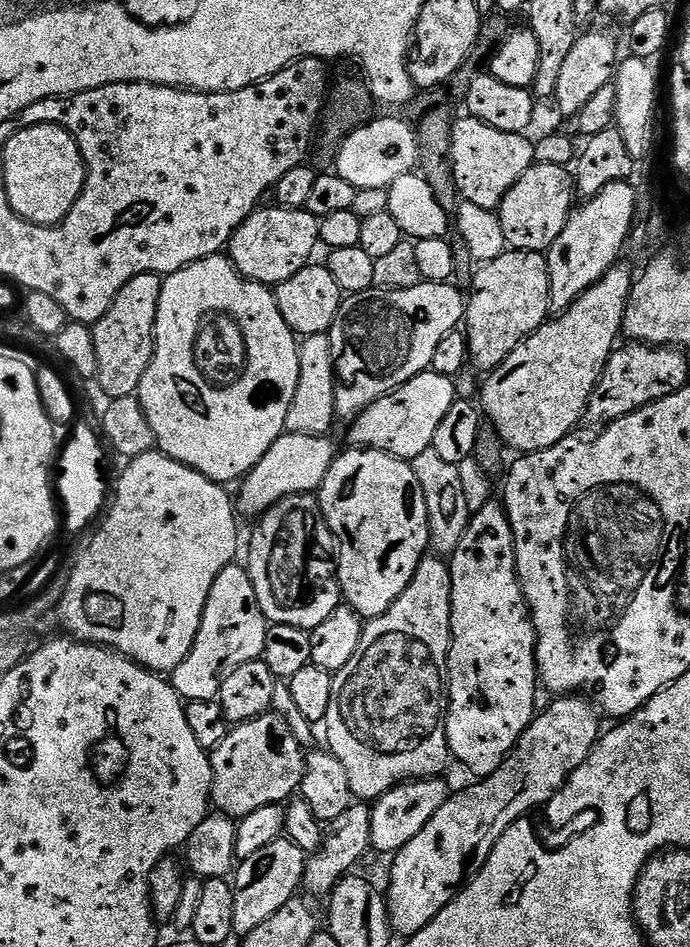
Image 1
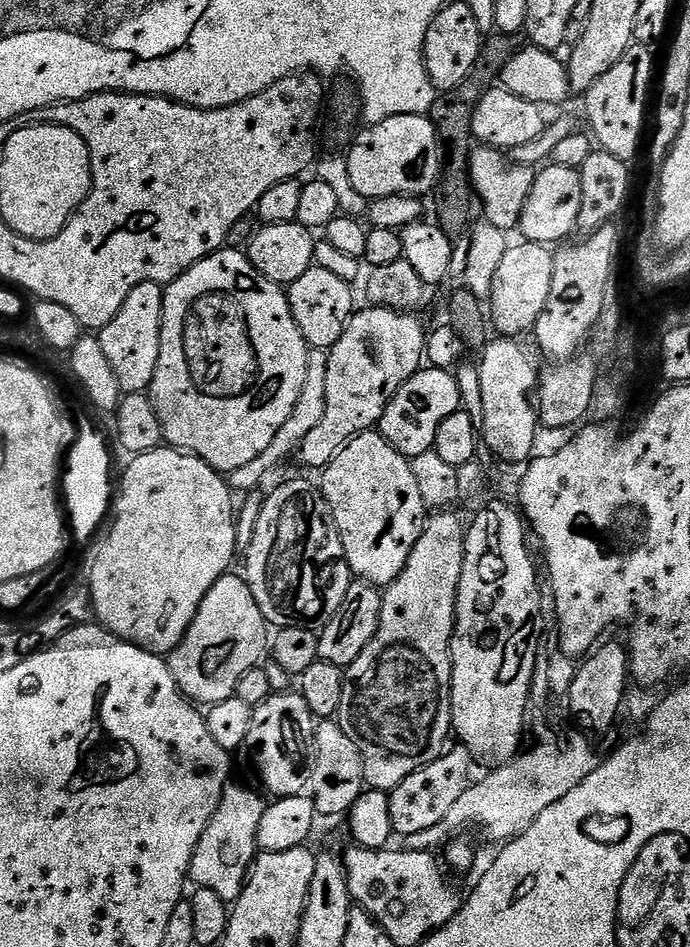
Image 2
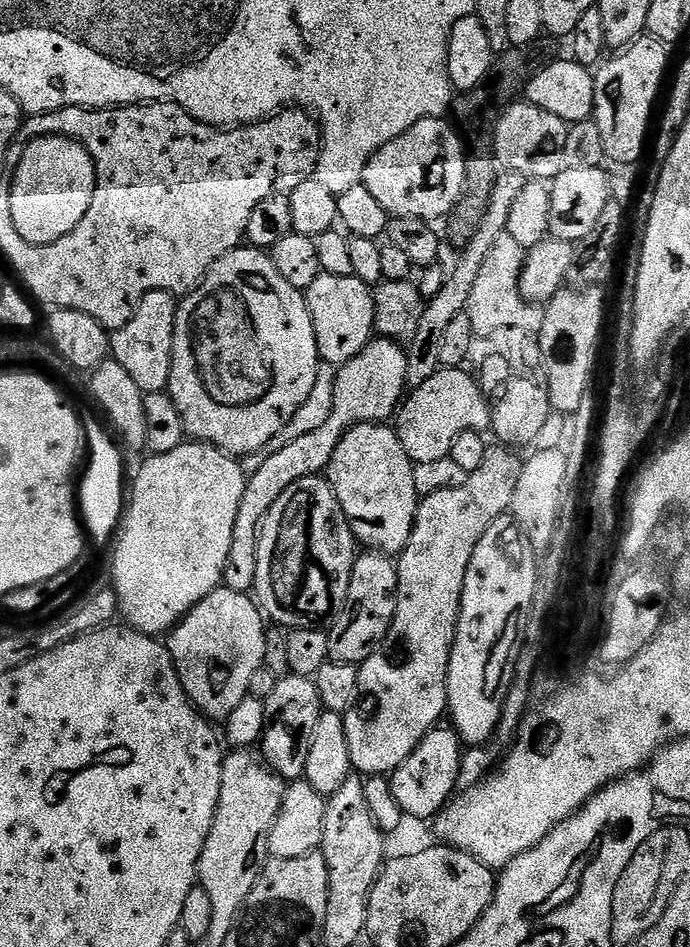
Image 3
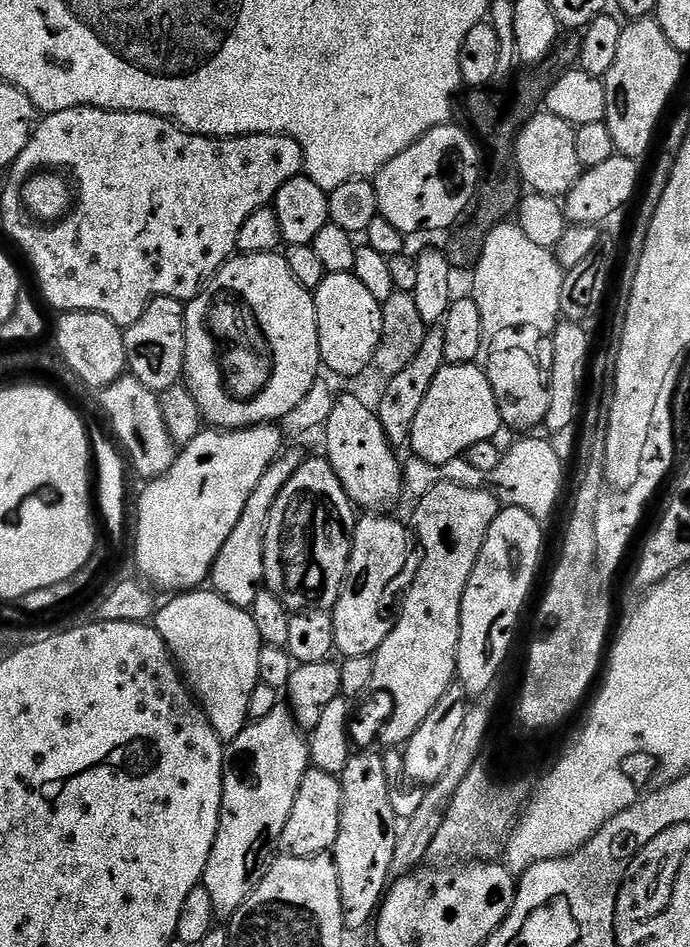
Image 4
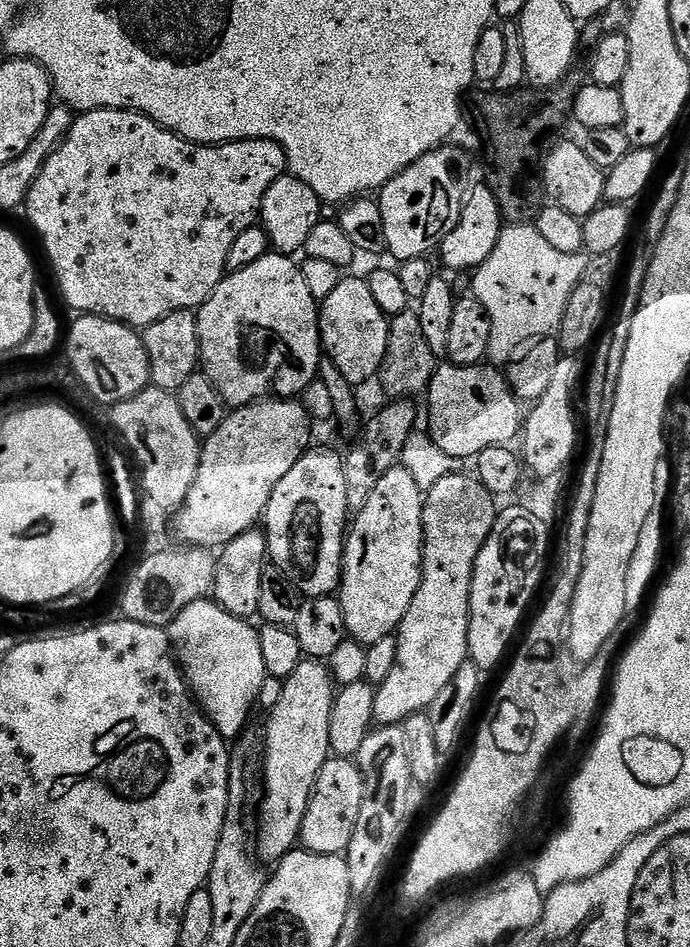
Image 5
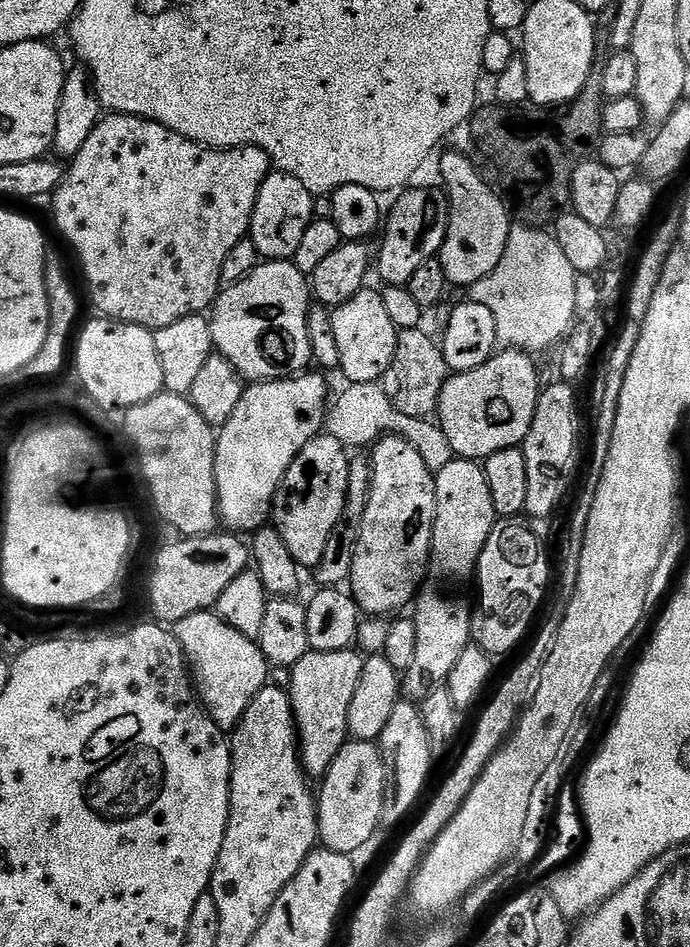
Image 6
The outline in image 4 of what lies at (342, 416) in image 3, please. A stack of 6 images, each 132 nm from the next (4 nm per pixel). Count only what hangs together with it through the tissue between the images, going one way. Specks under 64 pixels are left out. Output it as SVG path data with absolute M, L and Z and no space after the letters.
M281 451L266 474L262 474L258 486L254 486L254 494L250 494L250 502L246 502L246 510L242 510L242 518L238 518L238 526L230 530L230 538L222 542L222 550L218 550L218 558L214 558L212 563L211 591L217 592L226 602L245 610L251 609L254 598L258 598L264 588L264 539L274 502L282 494L286 482L294 478L298 466L302 466L306 459L305 453L288 451Z

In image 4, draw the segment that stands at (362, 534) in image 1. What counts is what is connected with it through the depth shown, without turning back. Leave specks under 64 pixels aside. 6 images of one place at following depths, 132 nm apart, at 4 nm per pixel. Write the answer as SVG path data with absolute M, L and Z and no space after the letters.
M337 395L334 410L330 410L330 418L322 435L324 435L324 448L328 451L325 452L326 459L330 462L334 474L338 474L346 494L357 509L388 510L388 507L402 496L404 492L402 460L396 457L397 449L388 443L386 434L382 430L382 422L376 416L375 407L367 408L356 396Z

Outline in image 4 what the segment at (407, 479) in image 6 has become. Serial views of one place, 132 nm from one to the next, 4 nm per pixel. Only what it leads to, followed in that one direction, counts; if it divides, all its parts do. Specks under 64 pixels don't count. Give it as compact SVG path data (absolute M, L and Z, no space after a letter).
M364 514L356 521L356 533L352 539L352 553L350 554L350 562L348 563L348 578L344 582L344 589L340 592L340 597L336 603L335 608L331 609L330 615L332 618L332 625L334 626L334 642L336 643L335 651L341 652L341 657L347 658L349 656L372 656L382 646L382 642L386 642L386 638L390 634L393 626L391 619L384 620L384 616L380 611L384 608L384 595L388 592L388 587L399 578L404 572L404 567L408 564L408 536L410 540L410 532L403 528L396 520L391 520L388 514Z

